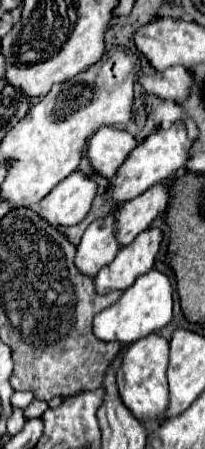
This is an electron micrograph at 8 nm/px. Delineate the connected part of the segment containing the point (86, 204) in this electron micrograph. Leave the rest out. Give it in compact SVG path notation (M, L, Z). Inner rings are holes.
M73 171L39 203L37 213L53 227L77 225L87 217L95 197L97 183L81 171Z

